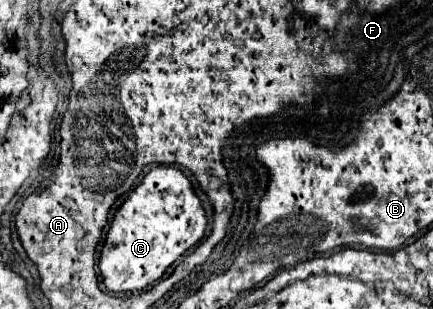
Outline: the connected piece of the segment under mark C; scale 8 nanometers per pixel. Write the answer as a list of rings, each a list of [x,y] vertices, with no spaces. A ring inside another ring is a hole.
[[[171,165],[153,167],[143,177],[143,181],[127,195],[121,207],[115,211],[109,233],[103,241],[103,247],[99,253],[99,271],[107,291],[125,293],[125,291],[143,291],[151,287],[155,281],[163,277],[169,265],[173,265],[191,245],[197,245],[203,239],[205,227],[207,227],[205,209],[199,197],[195,195],[189,179]]]

